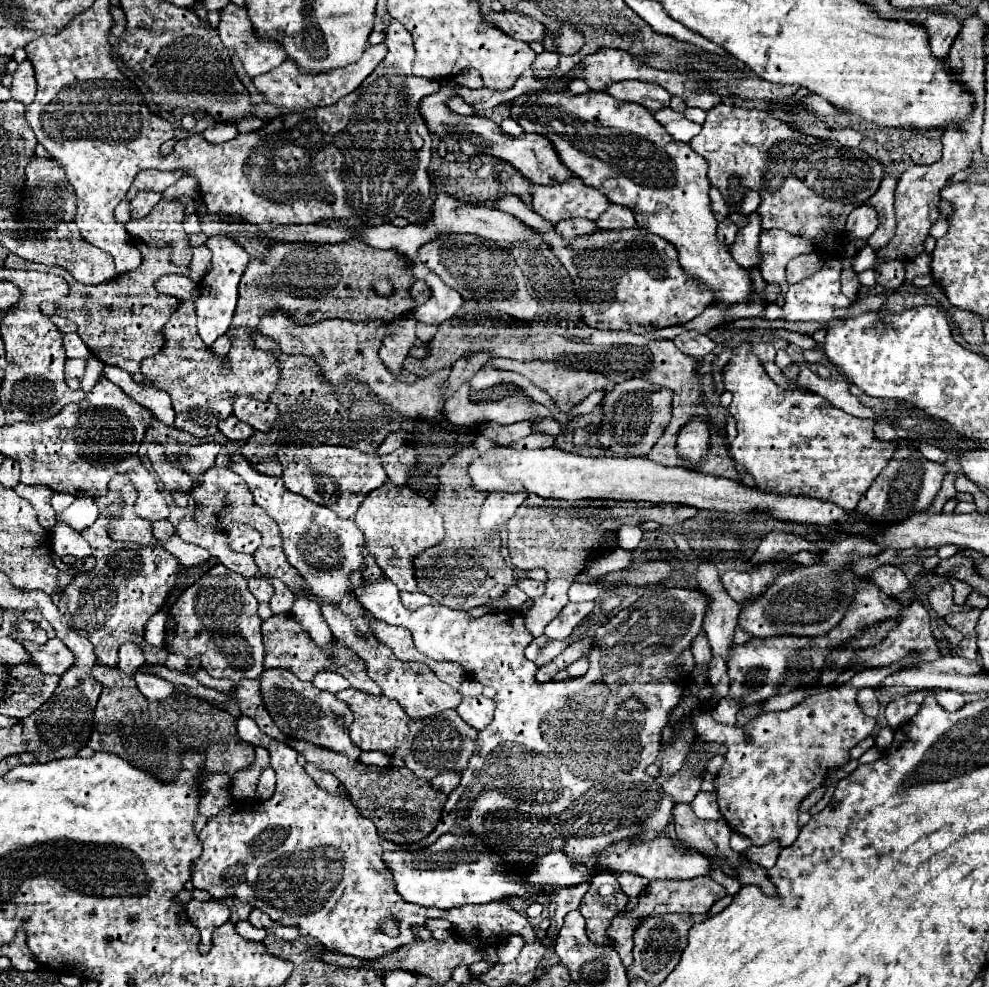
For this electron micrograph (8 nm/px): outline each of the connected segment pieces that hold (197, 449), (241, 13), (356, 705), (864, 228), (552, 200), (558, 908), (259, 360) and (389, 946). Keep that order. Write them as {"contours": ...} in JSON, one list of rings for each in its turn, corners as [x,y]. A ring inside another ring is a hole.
{"contours":[[[[205,442],[199,446],[187,444],[187,454],[183,454],[179,460],[181,468],[187,470],[189,474],[197,476],[197,480],[199,480],[203,476],[203,472],[213,466],[219,448],[221,448],[219,442]]],[[[231,4],[225,10],[221,10],[217,32],[221,36],[221,42],[239,54],[251,78],[281,66],[281,62],[285,60],[285,50],[283,46],[279,46],[279,42],[261,42],[259,38],[255,38],[245,8]]],[[[347,688],[339,692],[337,698],[347,702],[355,714],[351,724],[351,738],[361,750],[379,750],[391,758],[403,758],[407,768],[425,780],[431,780],[435,774],[447,770],[463,772],[467,768],[467,762],[475,750],[477,730],[463,722],[455,710],[445,710],[433,718],[413,720],[403,712],[399,702],[361,692],[357,688]]],[[[859,206],[849,214],[845,232],[847,232],[847,236],[853,234],[853,238],[857,238],[857,240],[867,240],[875,232],[877,226],[879,226],[877,210],[871,206]]],[[[579,178],[555,186],[533,186],[533,190],[533,210],[555,224],[573,216],[597,220],[609,206],[599,190],[585,186]]],[[[589,882],[579,884],[579,886],[571,886],[571,888],[559,888],[549,892],[549,920],[550,927],[547,932],[549,940],[555,944],[555,936],[563,926],[565,914],[569,914],[571,910],[577,910],[581,904],[581,898],[585,896],[589,888]]],[[[173,316],[165,324],[165,336],[169,346],[159,354],[145,358],[145,368],[155,368],[155,386],[167,392],[175,408],[175,428],[189,432],[195,438],[215,436],[219,432],[217,422],[225,420],[233,410],[235,396],[249,396],[255,400],[269,400],[279,380],[279,362],[271,352],[255,348],[253,338],[239,338],[239,344],[231,348],[229,364],[223,366],[223,358],[215,356],[197,334],[196,316]]],[[[241,716],[237,720],[237,732],[241,740],[253,740],[255,746],[263,746],[269,750],[269,766],[275,770],[277,776],[275,794],[267,802],[233,800],[223,812],[219,812],[205,824],[205,828],[199,832],[199,838],[203,842],[203,854],[195,864],[191,880],[195,888],[211,892],[213,898],[235,896],[241,902],[247,902],[253,908],[269,914],[271,920],[283,926],[297,926],[301,936],[311,936],[317,944],[321,944],[327,950],[367,960],[377,960],[383,954],[389,954],[405,944],[411,944],[415,940],[413,926],[425,926],[429,918],[449,920],[457,934],[471,936],[463,940],[475,944],[475,948],[489,948],[501,944],[513,934],[523,936],[525,942],[535,940],[535,932],[531,930],[527,918],[511,910],[505,900],[483,906],[465,906],[457,910],[435,910],[435,908],[427,910],[403,902],[403,898],[399,898],[399,894],[395,892],[391,878],[387,878],[387,870],[381,862],[381,854],[385,850],[397,850],[397,844],[383,840],[377,834],[373,822],[359,814],[359,810],[353,806],[347,794],[335,794],[319,788],[315,780],[305,772],[305,768],[297,764],[295,750],[291,750],[285,742],[279,742],[263,734],[251,718]],[[385,918],[399,920],[401,934],[397,938],[379,934],[379,924]]]]}

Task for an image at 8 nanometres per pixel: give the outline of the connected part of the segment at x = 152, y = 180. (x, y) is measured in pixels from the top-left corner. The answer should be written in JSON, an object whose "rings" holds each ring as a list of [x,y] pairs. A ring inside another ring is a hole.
{"rings":[[[143,170],[137,174],[131,190],[127,192],[127,198],[133,200],[137,192],[141,190],[153,190],[153,192],[163,192],[171,184],[175,184],[183,176],[183,170],[177,172],[159,172],[159,170]]]}

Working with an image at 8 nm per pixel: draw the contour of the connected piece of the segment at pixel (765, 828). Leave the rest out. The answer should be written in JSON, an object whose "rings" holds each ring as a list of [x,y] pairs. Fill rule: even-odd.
{"rings":[[[899,668],[861,670],[843,686],[817,691],[785,712],[761,712],[745,726],[719,724],[709,712],[695,710],[691,722],[697,738],[727,746],[723,768],[715,778],[715,794],[731,830],[747,836],[753,846],[769,842],[777,842],[781,848],[791,846],[799,836],[797,818],[801,802],[823,784],[831,768],[847,764],[851,748],[873,732],[873,718],[865,716],[856,702],[857,690],[865,686],[877,688],[883,678]],[[795,732],[799,742],[795,742]]]}

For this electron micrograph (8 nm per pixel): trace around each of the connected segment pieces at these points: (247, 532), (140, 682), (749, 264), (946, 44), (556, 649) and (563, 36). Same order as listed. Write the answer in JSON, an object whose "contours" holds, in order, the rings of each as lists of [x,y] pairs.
{"contours":[[[[231,524],[225,530],[225,536],[229,540],[231,550],[235,552],[245,552],[245,554],[255,554],[261,542],[261,534],[253,526],[243,526],[243,524]]],[[[139,672],[139,674],[135,674],[135,682],[137,682],[137,688],[149,700],[163,700],[163,698],[171,696],[171,690],[175,690],[175,686],[169,680],[163,680],[157,674]]],[[[753,212],[747,216],[749,224],[739,230],[735,244],[731,246],[731,254],[739,266],[745,270],[759,268],[759,234],[761,234],[761,222],[759,214]]],[[[929,14],[927,20],[923,22],[923,28],[927,30],[929,36],[929,46],[931,52],[935,54],[935,58],[945,60],[953,40],[957,38],[961,24],[957,22],[955,16],[947,16],[947,14]]],[[[573,634],[569,638],[565,638],[565,640],[553,640],[553,638],[541,636],[541,638],[535,638],[525,648],[525,656],[527,656],[527,660],[535,662],[537,666],[545,666],[551,660],[555,660],[571,642],[575,642],[575,636]]],[[[563,26],[555,34],[555,46],[561,54],[575,54],[583,48],[583,34],[579,34],[579,30],[575,30],[573,26]]]]}

